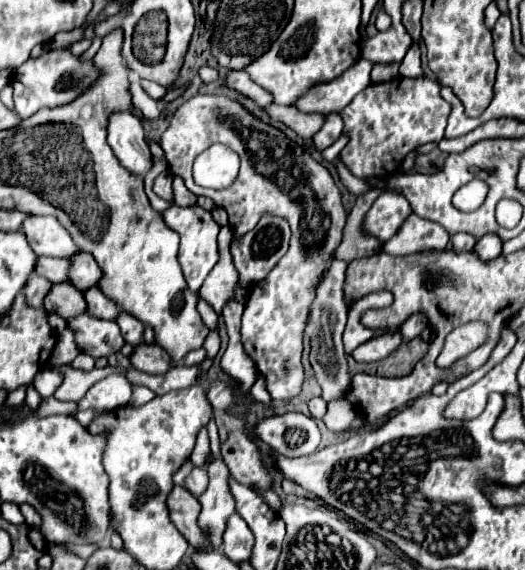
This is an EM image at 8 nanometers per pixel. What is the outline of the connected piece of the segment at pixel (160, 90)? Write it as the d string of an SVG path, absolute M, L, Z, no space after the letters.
M142 79L140 84L141 84L141 87L143 88L143 90L152 99L158 100L158 99L162 98L167 93L167 89L165 89L164 87L161 87L160 85L158 85L155 82L151 82L151 81Z

